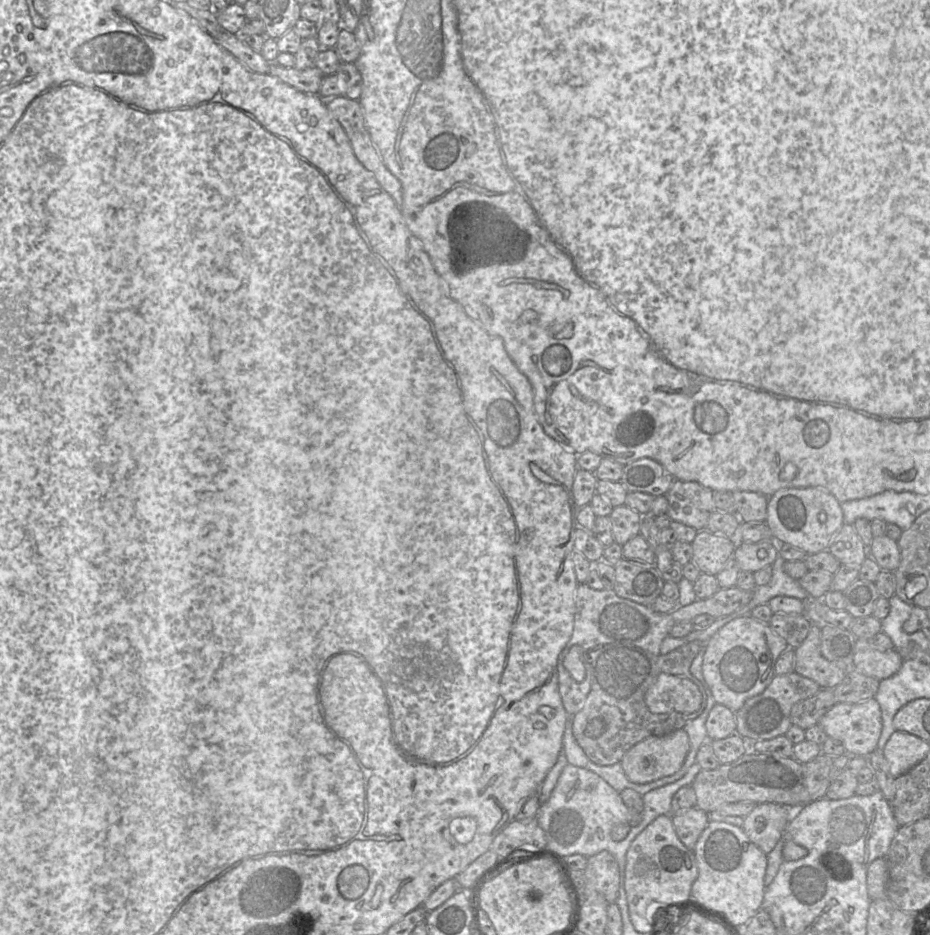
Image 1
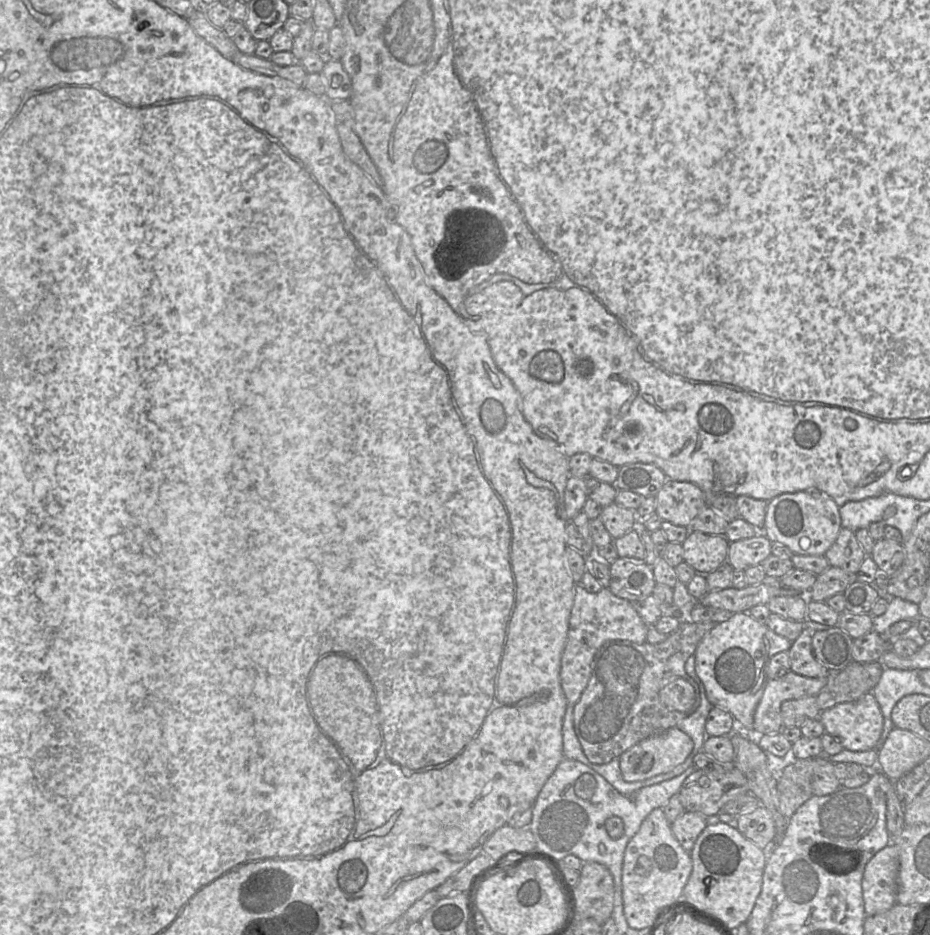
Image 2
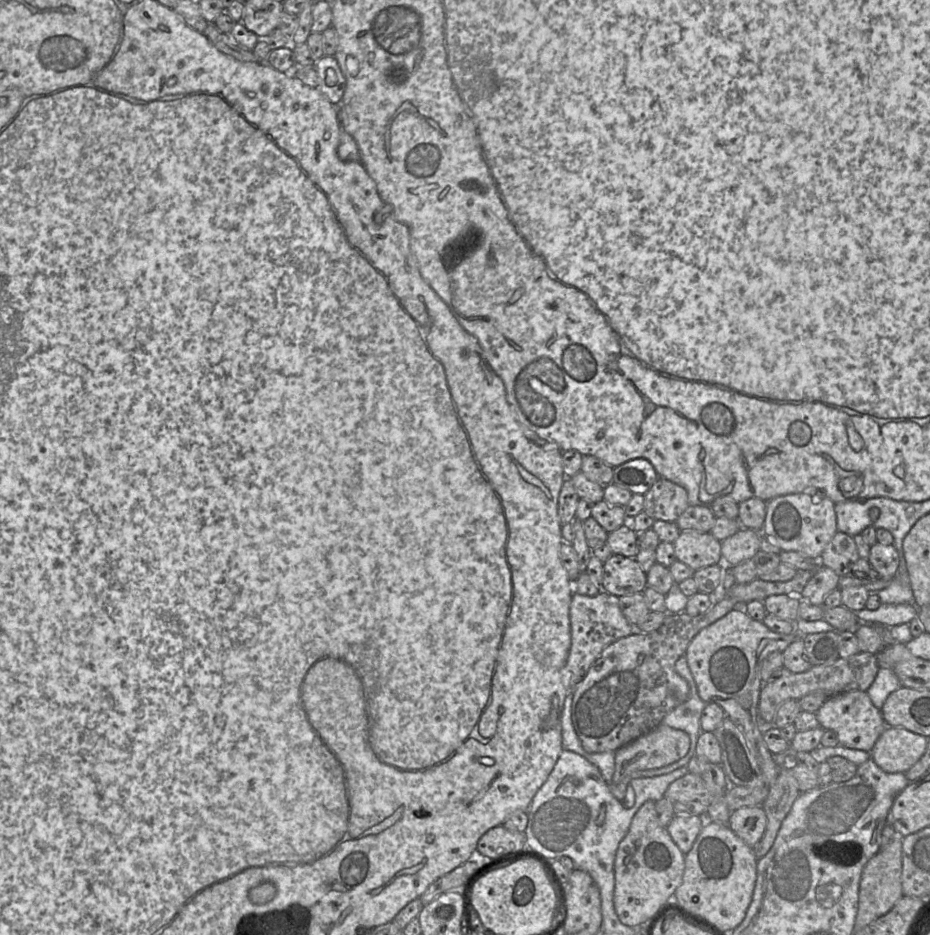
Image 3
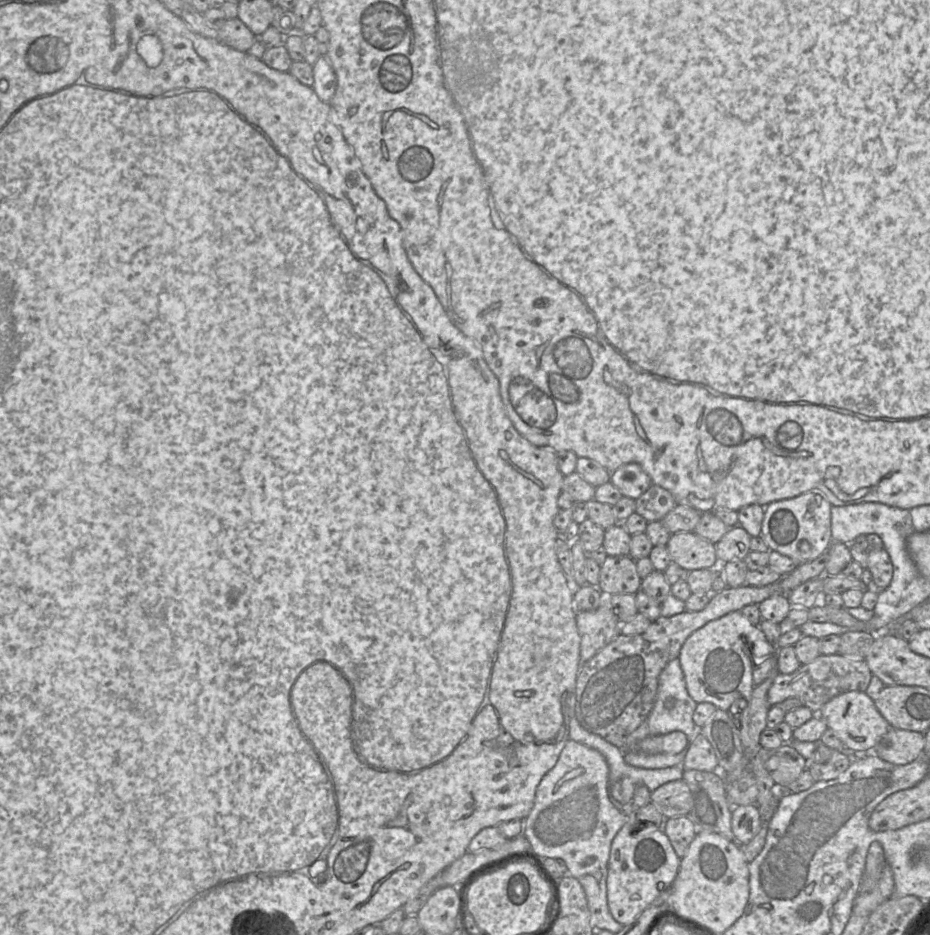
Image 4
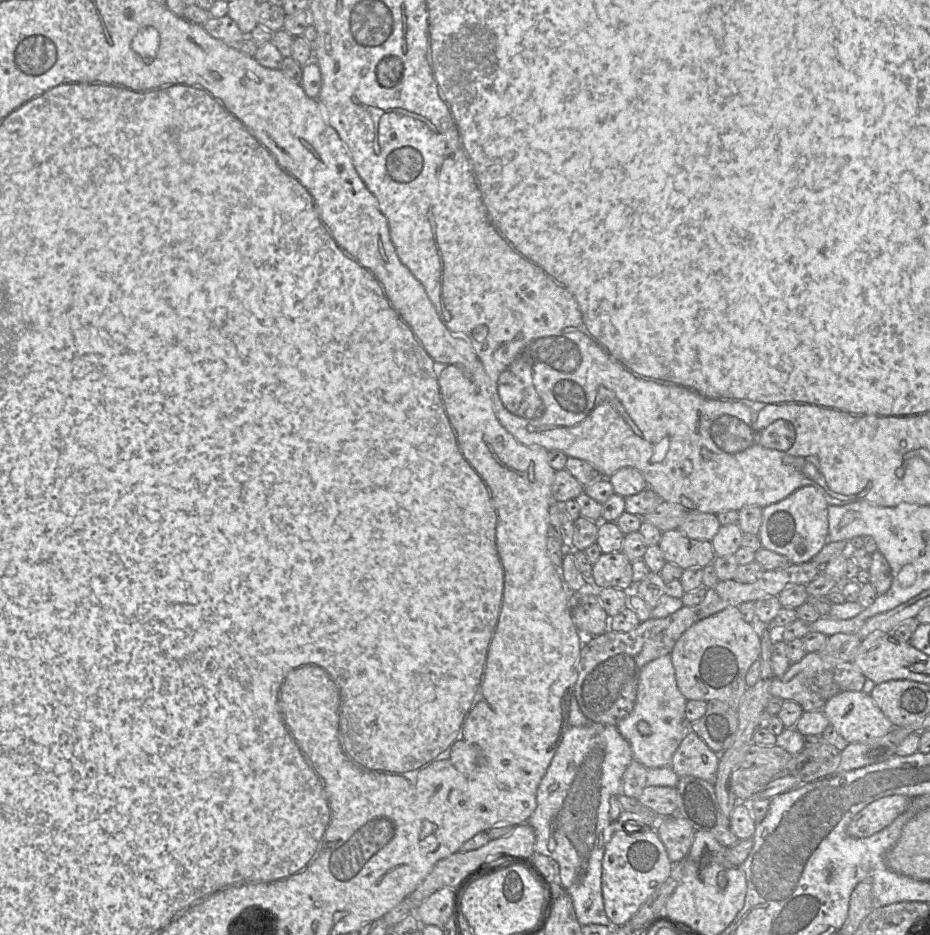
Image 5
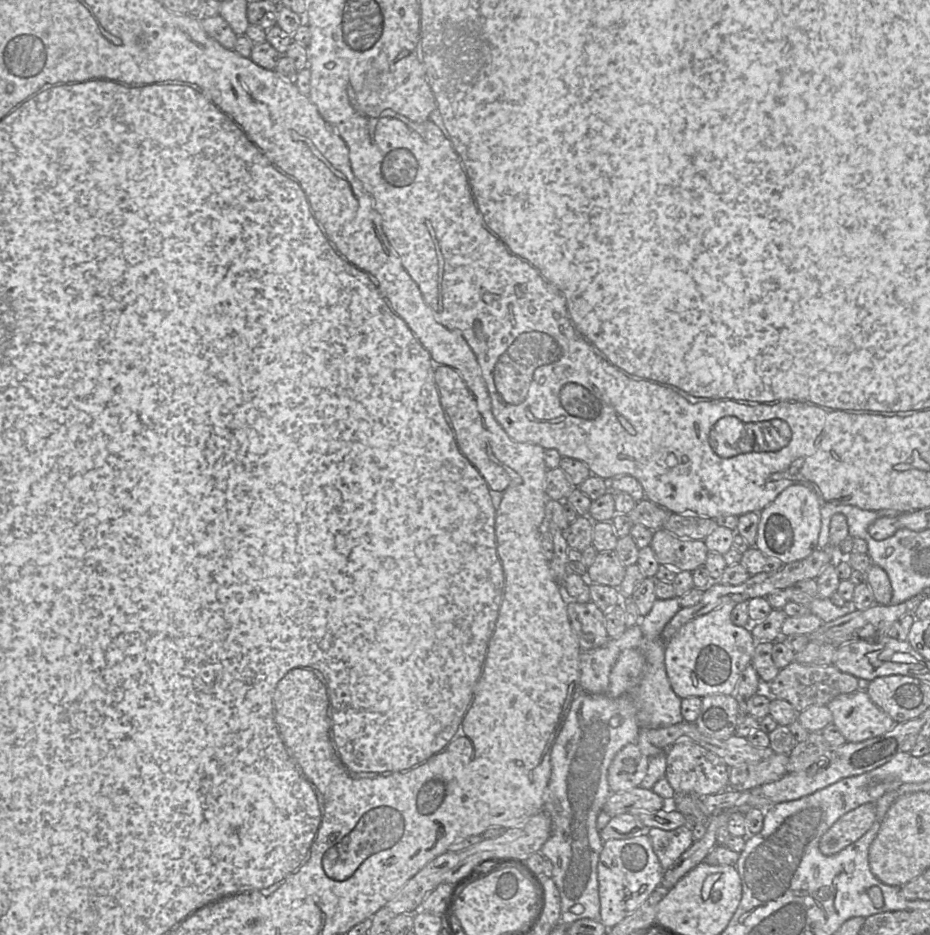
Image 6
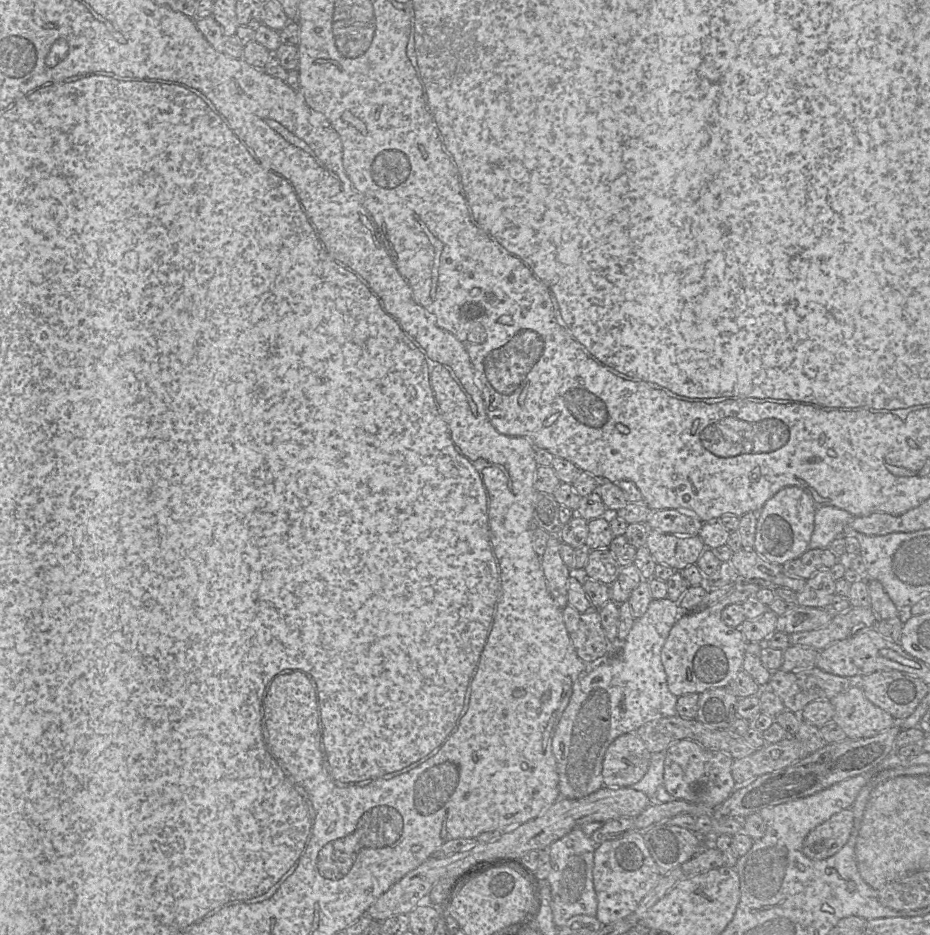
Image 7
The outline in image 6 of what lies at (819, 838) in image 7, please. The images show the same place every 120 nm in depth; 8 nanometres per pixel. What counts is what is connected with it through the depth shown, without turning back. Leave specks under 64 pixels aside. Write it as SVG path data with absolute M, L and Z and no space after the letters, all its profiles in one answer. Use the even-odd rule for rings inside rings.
M866 803L841 816L821 837L819 850L834 855L857 841L876 820L875 804Z

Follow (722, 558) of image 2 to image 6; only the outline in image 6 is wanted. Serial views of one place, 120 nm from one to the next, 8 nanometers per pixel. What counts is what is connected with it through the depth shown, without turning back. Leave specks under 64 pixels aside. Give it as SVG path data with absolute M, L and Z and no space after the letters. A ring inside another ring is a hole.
M665 529L654 531L650 546L659 564L676 571L693 572L704 566L709 553L703 540L682 539Z

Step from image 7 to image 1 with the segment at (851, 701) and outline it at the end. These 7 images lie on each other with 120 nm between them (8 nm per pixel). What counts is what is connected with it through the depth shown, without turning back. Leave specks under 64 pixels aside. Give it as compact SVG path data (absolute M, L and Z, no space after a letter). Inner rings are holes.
M875 698L860 703L836 703L820 718L818 726L843 745L845 754L868 758L877 749L882 732L880 705Z

